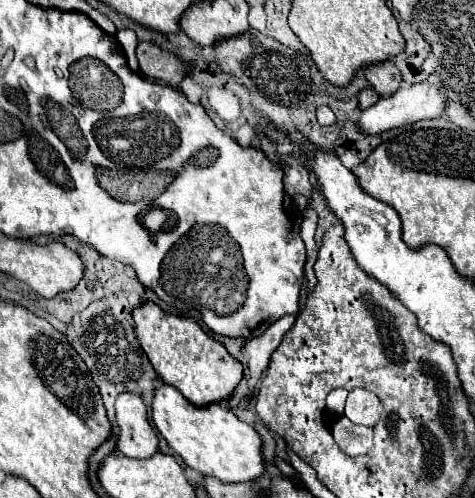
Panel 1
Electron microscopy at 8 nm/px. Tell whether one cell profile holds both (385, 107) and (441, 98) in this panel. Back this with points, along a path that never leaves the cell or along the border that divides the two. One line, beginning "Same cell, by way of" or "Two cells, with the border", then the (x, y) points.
Same cell, by way of (388, 112)

